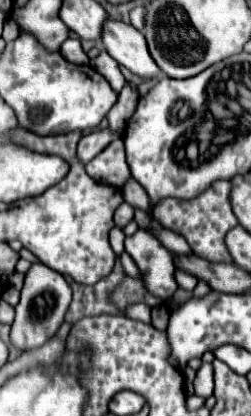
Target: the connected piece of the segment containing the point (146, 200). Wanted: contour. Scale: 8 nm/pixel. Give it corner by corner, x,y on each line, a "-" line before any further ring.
130,179
128,185
124,185
122,195
124,195
124,201
130,203
132,207
142,209
142,211
146,211
146,213
150,211
150,197
148,197
148,193
142,189
142,185
138,185
138,181

